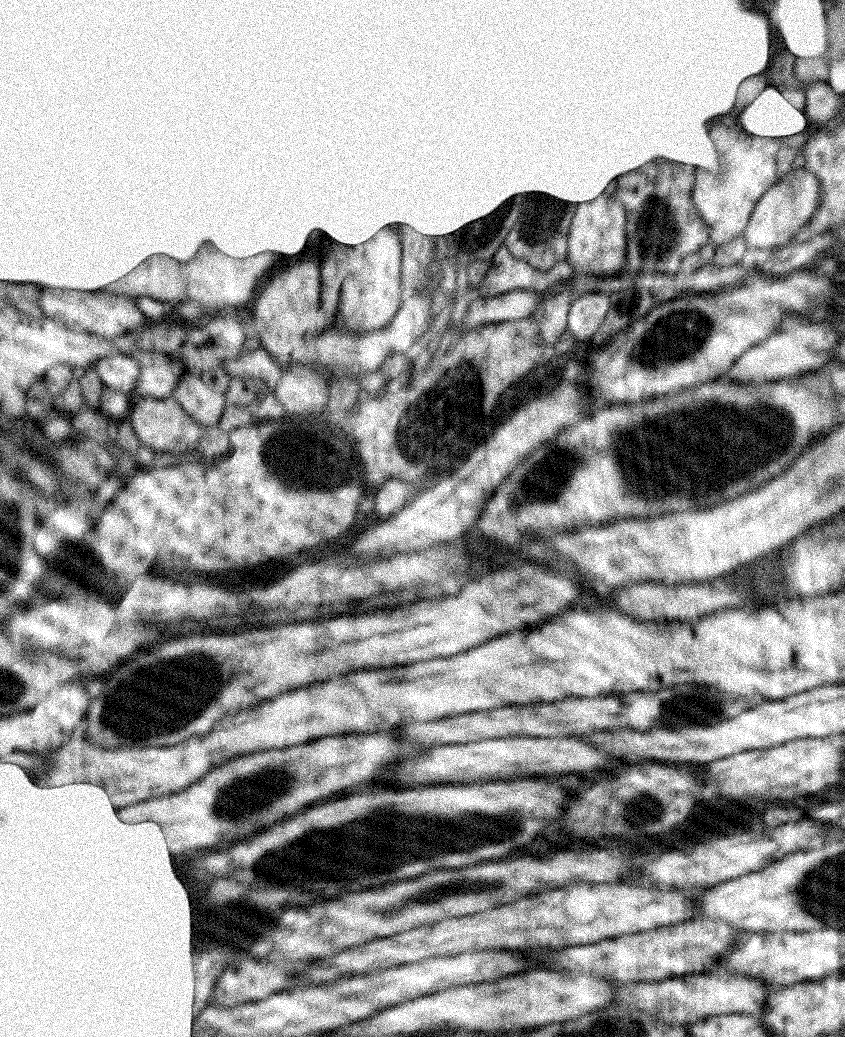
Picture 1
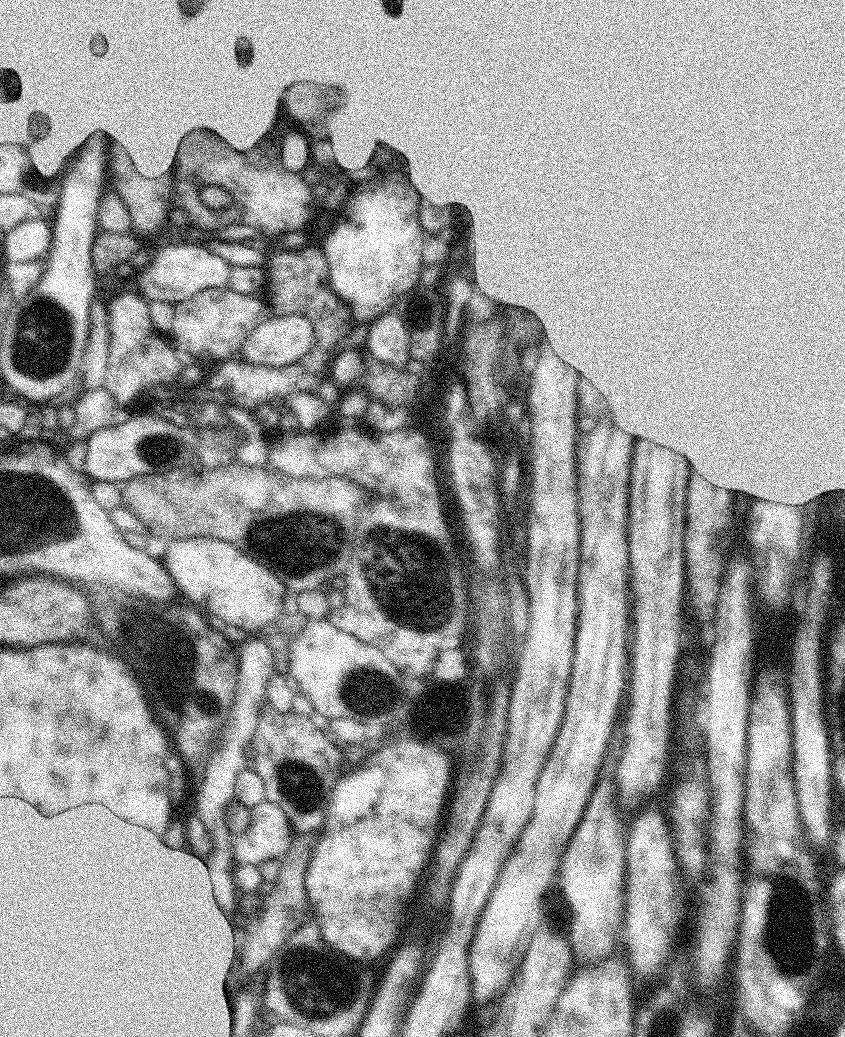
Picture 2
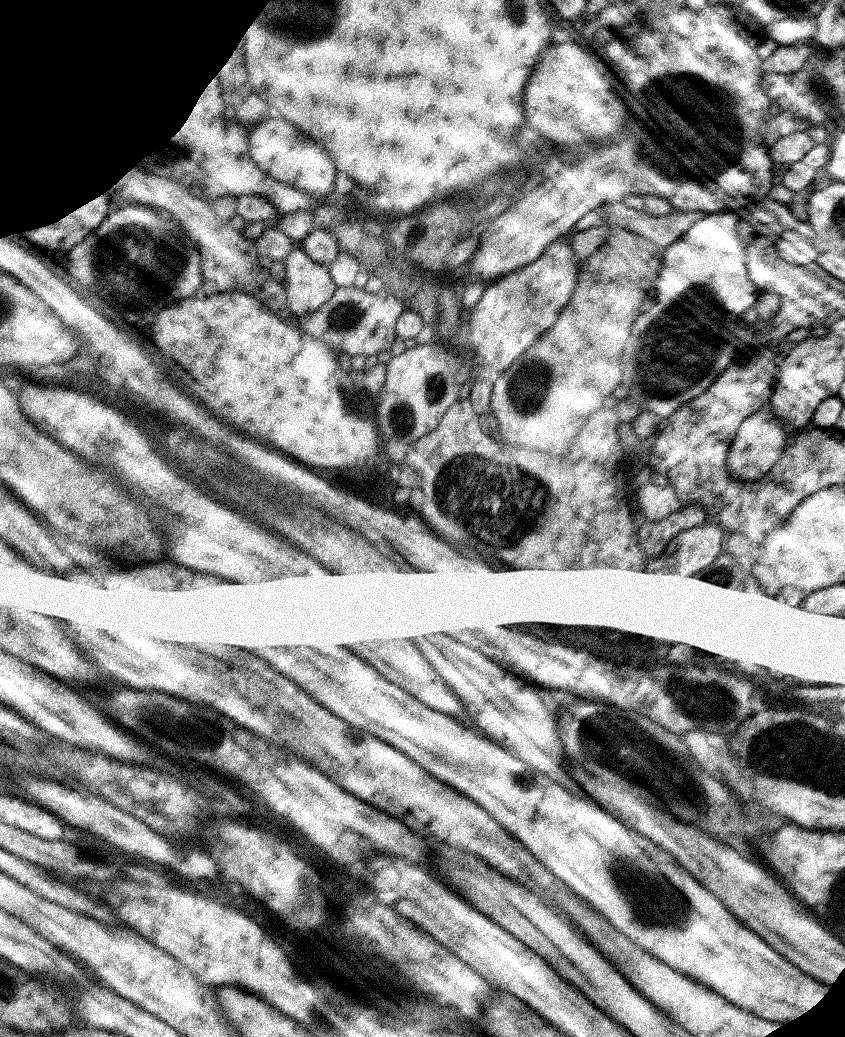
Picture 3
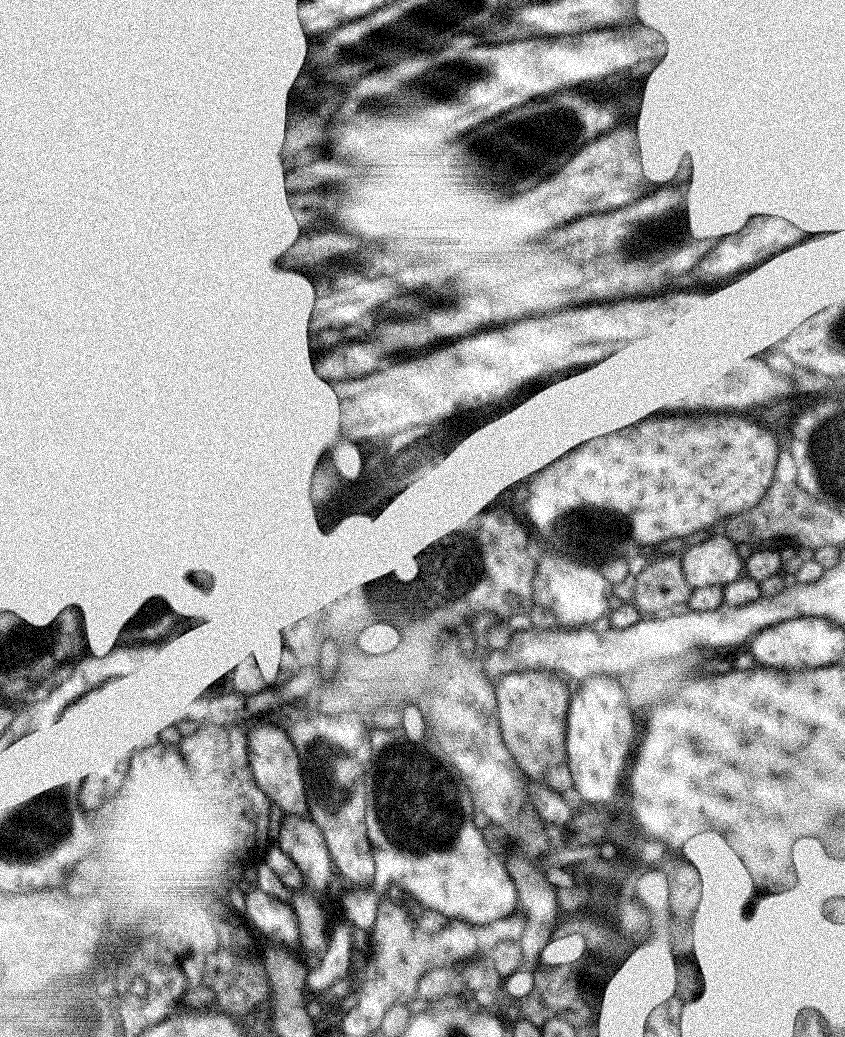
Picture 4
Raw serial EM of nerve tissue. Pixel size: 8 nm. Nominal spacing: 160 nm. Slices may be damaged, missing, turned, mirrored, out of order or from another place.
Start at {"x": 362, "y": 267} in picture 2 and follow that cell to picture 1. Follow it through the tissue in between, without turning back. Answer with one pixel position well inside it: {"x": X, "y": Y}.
{"x": 732, "y": 172}

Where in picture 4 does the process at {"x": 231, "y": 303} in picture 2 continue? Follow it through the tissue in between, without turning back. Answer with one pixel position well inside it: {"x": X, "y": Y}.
{"x": 319, "y": 907}

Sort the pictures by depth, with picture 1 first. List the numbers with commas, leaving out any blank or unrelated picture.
1, 4, 3, 2

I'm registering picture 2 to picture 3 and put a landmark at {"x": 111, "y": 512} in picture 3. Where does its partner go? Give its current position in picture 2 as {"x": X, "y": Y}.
{"x": 546, "y": 876}

